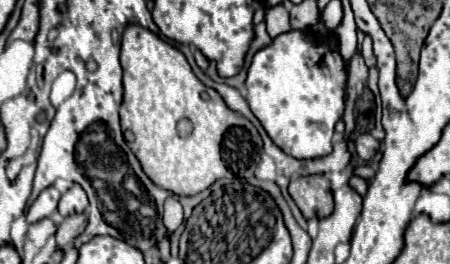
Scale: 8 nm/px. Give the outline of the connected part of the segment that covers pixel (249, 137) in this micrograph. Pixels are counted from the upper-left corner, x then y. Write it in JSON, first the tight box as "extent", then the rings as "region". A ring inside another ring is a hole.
{"extent":[120,24,262,196],"region":[[[128,24],[126,34],[122,36],[120,62],[124,70],[124,102],[120,106],[122,130],[130,150],[142,164],[142,170],[156,182],[160,188],[174,192],[176,196],[194,196],[206,190],[218,178],[250,178],[260,162],[262,140],[258,130],[242,114],[230,110],[222,96],[202,84],[192,72],[186,56],[164,42],[158,34],[142,28],[140,24]],[[186,118],[192,122],[192,132],[182,138],[176,132],[176,124]]]}

